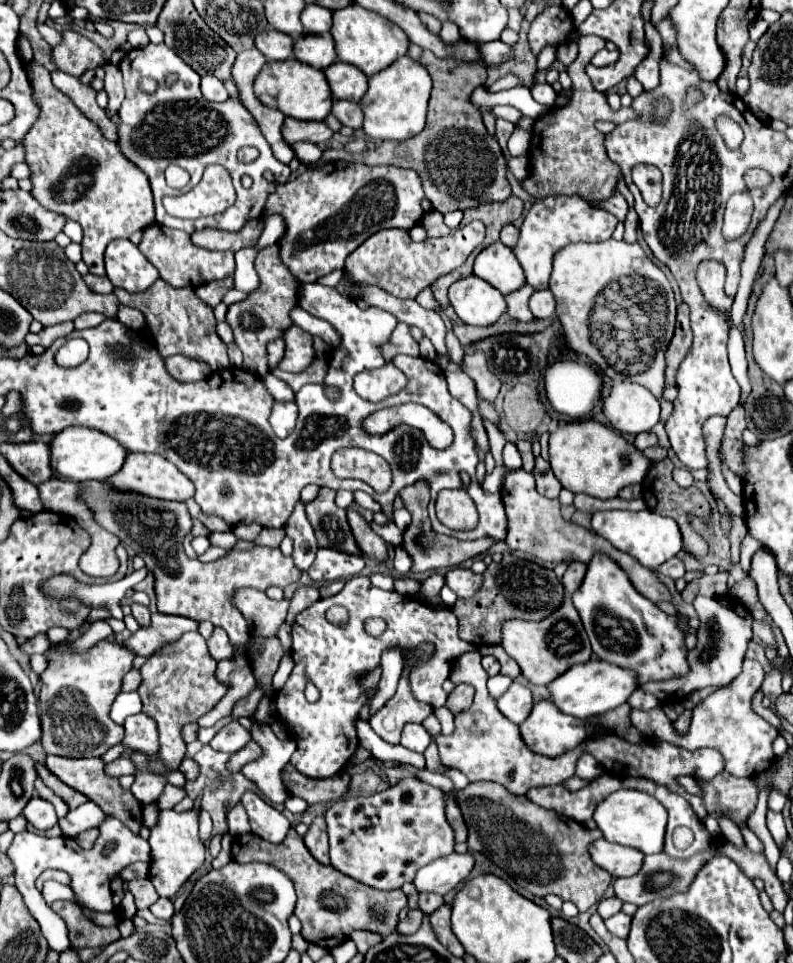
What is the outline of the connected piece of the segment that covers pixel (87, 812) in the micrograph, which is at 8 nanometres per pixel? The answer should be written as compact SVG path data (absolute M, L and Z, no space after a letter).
M85 802L79 808L71 810L65 818L61 818L59 820L59 828L61 828L63 836L75 838L77 834L81 834L85 830L99 828L103 820L105 820L103 810L95 802Z

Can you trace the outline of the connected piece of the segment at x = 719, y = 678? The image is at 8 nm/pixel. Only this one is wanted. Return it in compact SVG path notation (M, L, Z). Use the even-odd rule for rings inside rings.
M697 596L695 598L695 608L699 614L699 630L697 630L697 646L689 650L687 662L689 662L689 674L681 678L669 678L661 682L647 682L645 692L655 694L663 704L679 702L681 698L689 696L695 690L715 686L715 688L725 688L741 674L741 664L745 658L747 642L751 640L751 624L753 616L751 612L735 598L705 598Z

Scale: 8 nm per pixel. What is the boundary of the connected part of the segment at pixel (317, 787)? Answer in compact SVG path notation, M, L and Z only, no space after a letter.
M287 764L281 772L281 778L285 788L291 792L291 796L299 796L307 804L341 800L349 792L347 770L341 770L341 774L335 774L333 778L309 778L297 772L293 764Z

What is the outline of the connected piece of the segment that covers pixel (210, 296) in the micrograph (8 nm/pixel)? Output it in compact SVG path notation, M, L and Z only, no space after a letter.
M231 274L228 277L223 278L223 280L203 284L203 286L199 286L199 288L195 288L195 294L197 294L207 306L215 308L215 306L221 302L223 294L225 294L229 288L233 288L233 278L234 275Z

